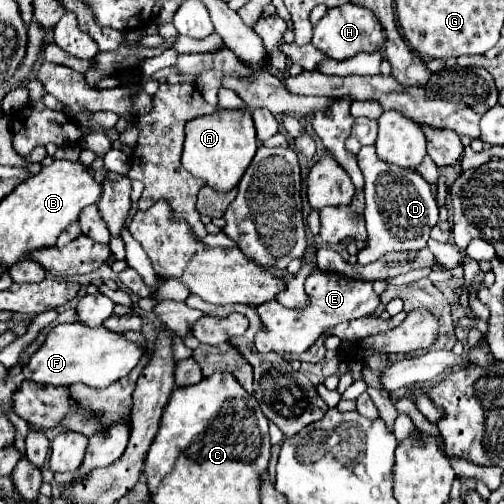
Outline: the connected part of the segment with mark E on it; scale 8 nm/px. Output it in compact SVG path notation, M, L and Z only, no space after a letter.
M314 270L306 278L304 288L310 298L310 304L306 308L286 308L278 302L266 302L256 308L260 322L262 322L262 330L258 330L258 334L254 338L258 352L276 352L280 356L302 354L328 328L332 328L340 322L368 316L380 304L380 298L378 298L378 294L374 294L370 282L354 282L352 278L340 278L340 274L328 274L322 270Z

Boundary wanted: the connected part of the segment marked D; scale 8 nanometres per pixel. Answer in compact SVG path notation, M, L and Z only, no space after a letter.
M362 146L362 150L358 152L358 164L366 178L364 220L368 228L368 244L358 254L358 264L370 264L392 250L414 252L424 248L430 238L432 226L438 222L434 188L416 170L380 160L376 154L376 146Z

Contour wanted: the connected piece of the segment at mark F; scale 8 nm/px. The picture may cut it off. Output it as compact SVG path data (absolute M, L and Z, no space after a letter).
M58 324L50 330L44 346L32 356L22 374L38 384L70 386L82 382L90 388L106 388L112 382L124 378L142 358L144 348L136 342L128 342L124 334L110 332L104 326L90 328L84 324Z

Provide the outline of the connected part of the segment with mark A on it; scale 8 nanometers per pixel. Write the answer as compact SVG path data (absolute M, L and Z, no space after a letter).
M218 108L212 114L200 116L186 124L186 142L182 152L182 166L196 178L206 180L206 184L218 192L232 190L244 170L252 162L258 148L258 138L252 122L252 114L248 108L224 110Z

